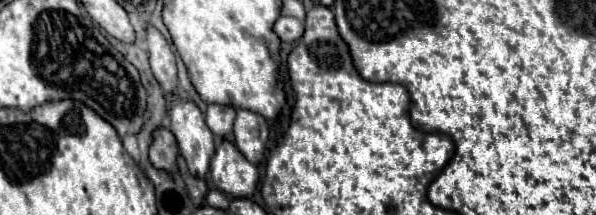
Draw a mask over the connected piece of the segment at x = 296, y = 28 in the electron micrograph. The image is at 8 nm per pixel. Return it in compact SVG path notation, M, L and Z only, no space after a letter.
M280 16L274 22L274 32L282 42L296 42L304 34L304 24L292 16Z

